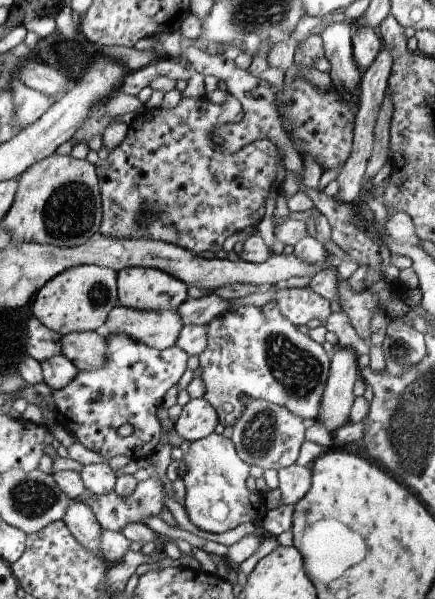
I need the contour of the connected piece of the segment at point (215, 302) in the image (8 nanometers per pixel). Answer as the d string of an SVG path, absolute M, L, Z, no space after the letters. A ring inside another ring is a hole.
M212 292L201 298L188 299L188 302L182 304L176 312L180 314L184 326L204 326L210 324L214 318L222 316L231 306L234 307L229 301Z

